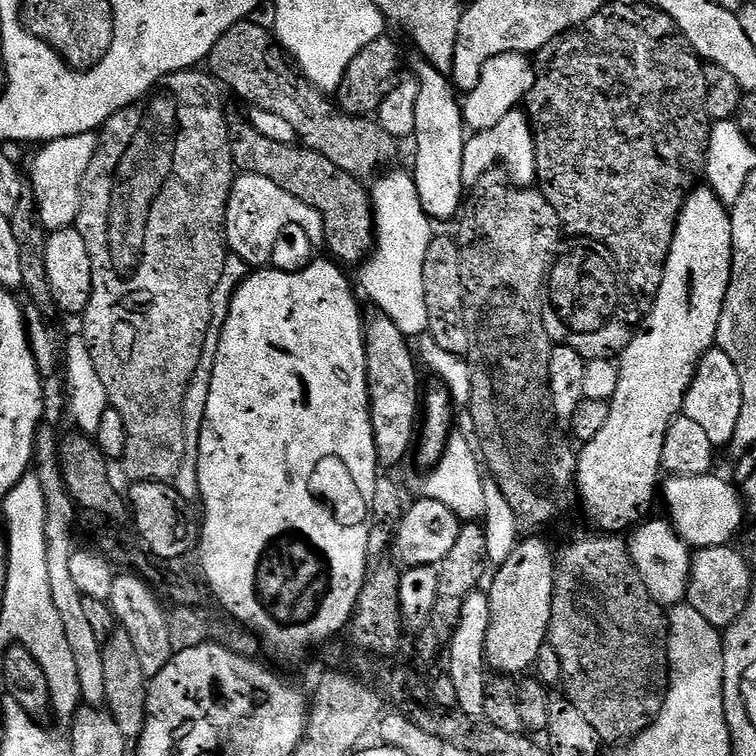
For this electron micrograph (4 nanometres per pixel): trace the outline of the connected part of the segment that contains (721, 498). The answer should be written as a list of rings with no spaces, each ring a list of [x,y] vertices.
[[[716,474],[707,476],[673,476],[665,483],[662,488],[662,500],[668,503],[667,519],[680,537],[693,550],[702,548],[717,548],[731,541],[731,536],[736,531],[741,531],[740,523],[746,520],[746,509],[740,499],[740,493],[731,483],[728,484],[724,480],[719,480]]]

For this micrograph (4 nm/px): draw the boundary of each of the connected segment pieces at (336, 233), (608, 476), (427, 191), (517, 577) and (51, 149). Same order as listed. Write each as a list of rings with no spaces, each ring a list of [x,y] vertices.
[[[233,119],[229,123],[228,139],[232,145],[233,165],[241,173],[270,178],[270,182],[294,194],[294,198],[306,202],[306,206],[318,210],[324,219],[326,248],[337,256],[337,261],[357,265],[367,261],[374,248],[374,217],[369,193],[357,177],[334,166],[330,158],[303,146],[274,143],[258,134],[247,119]]]
[[[693,187],[685,195],[664,277],[651,301],[652,309],[645,320],[643,317],[630,346],[618,357],[620,377],[618,390],[614,390],[610,401],[610,418],[606,418],[601,432],[578,452],[575,491],[601,533],[627,533],[651,513],[648,511],[652,508],[652,499],[655,496],[657,499],[661,483],[660,463],[666,430],[683,413],[684,399],[696,367],[716,344],[718,322],[731,277],[729,209],[713,188]]]
[[[423,58],[417,59],[414,78],[420,83],[414,137],[416,143],[414,179],[424,212],[433,221],[439,222],[450,219],[459,208],[461,211],[466,200],[466,185],[462,174],[463,148],[466,141],[464,113],[453,81],[445,73],[434,70],[434,66],[430,66]]]
[[[532,534],[532,536],[527,540],[527,538],[521,539],[516,545],[516,549],[510,554],[510,558],[506,558],[506,562],[499,565],[495,569],[496,577],[492,580],[492,588],[488,592],[488,601],[490,602],[490,614],[492,615],[492,621],[488,627],[488,633],[486,634],[486,642],[484,643],[484,659],[486,661],[487,667],[489,669],[493,668],[493,673],[503,674],[509,678],[515,677],[517,674],[515,672],[522,672],[521,674],[527,673],[529,669],[533,667],[538,658],[538,654],[542,650],[542,646],[548,639],[548,627],[550,626],[550,614],[552,613],[552,591],[556,585],[556,560],[554,559],[554,552],[548,549],[548,544],[544,540],[539,540],[539,535]]]
[[[83,132],[66,138],[49,140],[32,164],[30,192],[36,195],[34,207],[43,227],[48,230],[71,228],[80,213],[80,184],[96,153],[98,136],[96,132]]]

